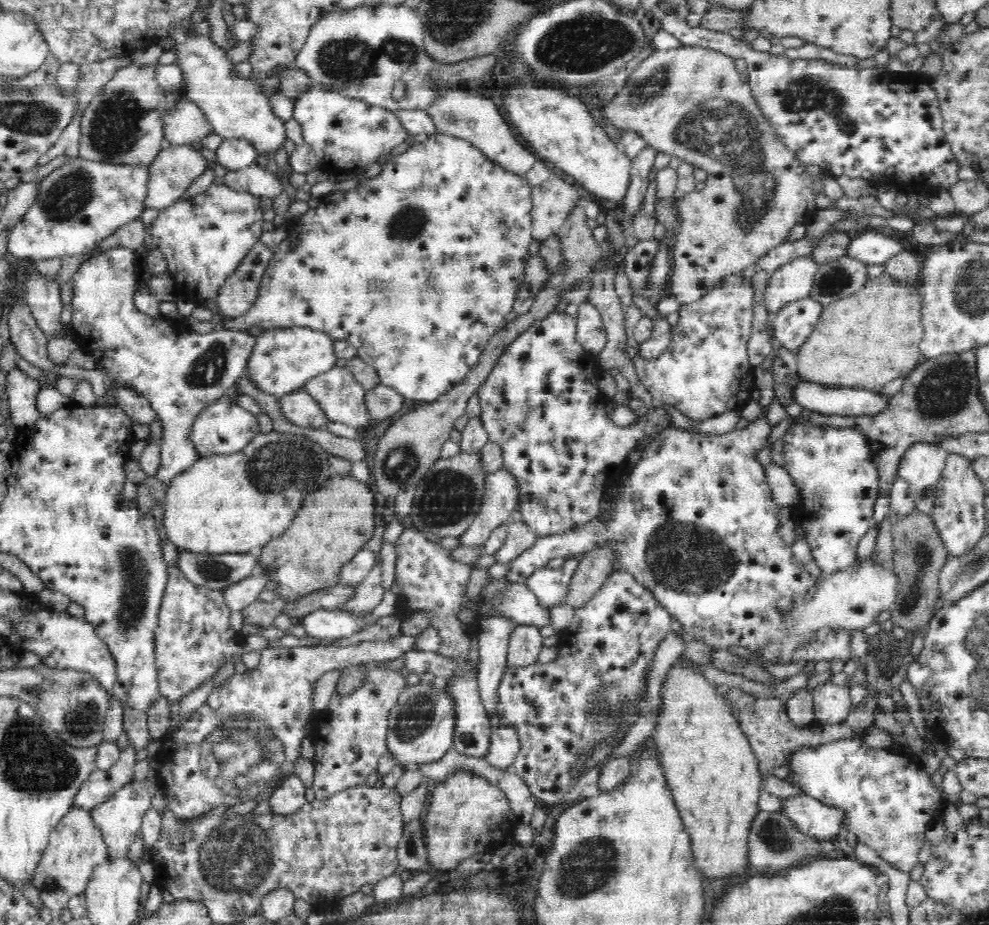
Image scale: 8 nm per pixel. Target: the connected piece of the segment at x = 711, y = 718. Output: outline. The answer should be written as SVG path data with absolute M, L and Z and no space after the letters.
M682 654L661 685L661 704L657 714L656 735L650 738L649 743L674 807L684 822L684 829L692 836L691 848L697 868L711 880L744 872L748 866L746 836L758 813L756 802L761 794L761 778L751 744L741 729L733 704L720 692L720 688L704 678L702 670Z

